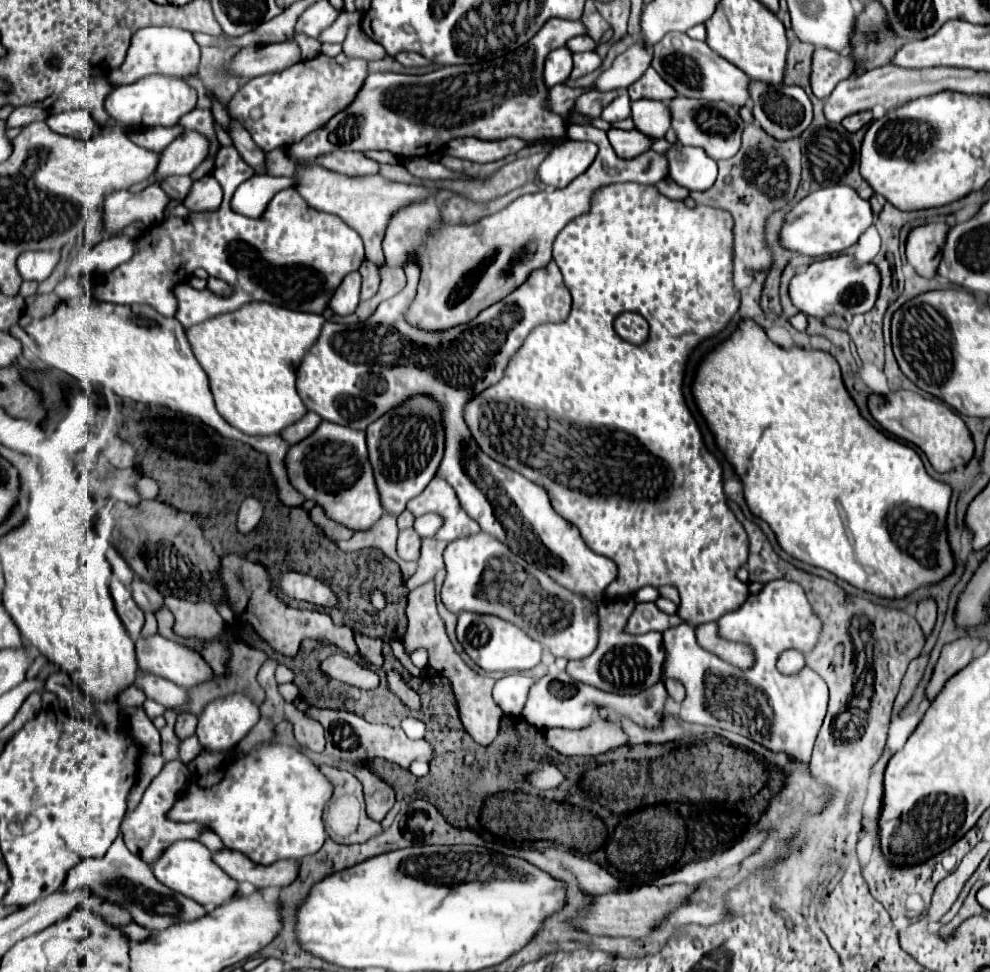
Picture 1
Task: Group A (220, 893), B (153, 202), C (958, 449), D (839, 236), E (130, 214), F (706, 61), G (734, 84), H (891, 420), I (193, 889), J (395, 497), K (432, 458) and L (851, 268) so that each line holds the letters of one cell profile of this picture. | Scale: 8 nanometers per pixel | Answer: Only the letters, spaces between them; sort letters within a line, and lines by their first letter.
A I
B E
C H
D
F G
J K
L

